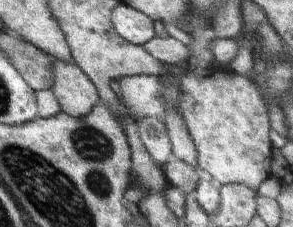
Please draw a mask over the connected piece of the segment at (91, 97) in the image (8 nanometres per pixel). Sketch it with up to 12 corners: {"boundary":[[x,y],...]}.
{"boundary":[[51,58],[50,90],[60,108],[85,117],[100,102],[74,62]]}

